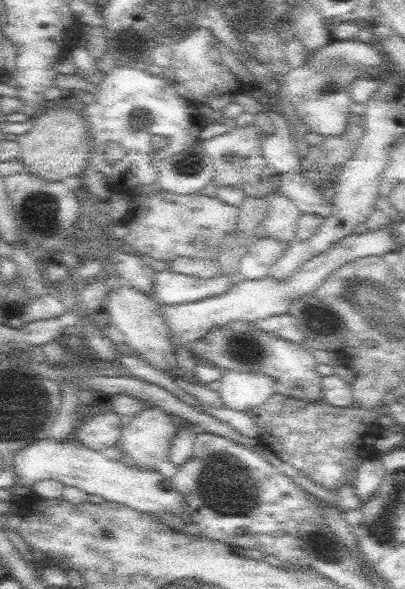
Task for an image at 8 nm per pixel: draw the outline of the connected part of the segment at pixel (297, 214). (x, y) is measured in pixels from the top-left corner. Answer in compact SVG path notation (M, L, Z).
M280 190L265 196L269 210L261 221L263 235L281 242L294 242L296 230L301 218L301 209Z

